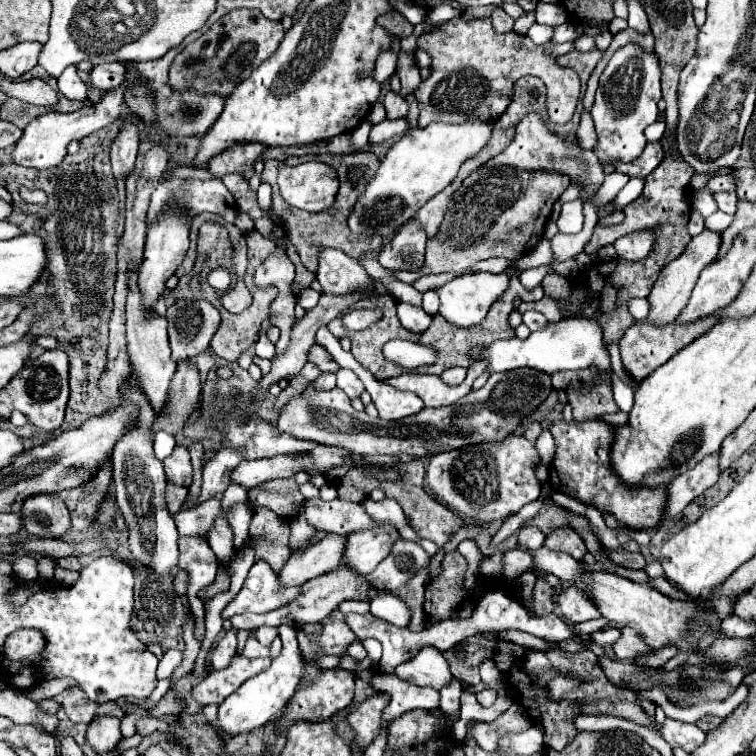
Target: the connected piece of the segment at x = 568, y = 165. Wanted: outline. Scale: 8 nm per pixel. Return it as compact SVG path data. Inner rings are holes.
M527 114L519 126L517 126L517 134L513 138L513 142L495 158L491 158L485 168L495 168L495 166L511 166L511 168L521 168L521 170L553 170L553 172L563 172L563 174L569 174L571 180L579 180L583 178L583 172L581 172L581 166L583 162L589 164L589 174L585 178L585 190L581 194L583 200L591 198L597 188L603 184L603 166L599 164L597 156L591 154L591 152L577 152L577 138L571 138L571 140L563 140L559 138L557 134L553 134L551 130L547 130L545 122L541 120L539 114Z

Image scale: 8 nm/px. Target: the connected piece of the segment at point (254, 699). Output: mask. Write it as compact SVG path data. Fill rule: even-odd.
M281 624L279 626L279 636L283 640L283 650L281 656L273 660L273 664L261 672L259 676L249 678L237 692L233 692L231 696L227 696L217 710L217 722L221 722L219 726L219 734L223 738L227 736L237 736L237 734L247 734L255 728L265 726L277 712L281 712L287 704L287 700L293 696L299 678L303 676L303 660L299 654L299 646L297 646L297 638L295 638L295 628Z

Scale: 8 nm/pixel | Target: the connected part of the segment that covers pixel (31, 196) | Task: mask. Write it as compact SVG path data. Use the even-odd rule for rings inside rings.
M23 188L21 190L21 198L29 204L45 204L47 202L47 194L41 192L41 190L29 190L29 188Z

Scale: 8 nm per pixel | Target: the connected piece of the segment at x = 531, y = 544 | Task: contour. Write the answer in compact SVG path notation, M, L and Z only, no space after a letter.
M529 526L529 528L521 528L519 530L519 548L523 550L539 550L541 546L543 546L543 540L545 540L545 536L543 536L543 532L541 530L537 530L535 526Z

